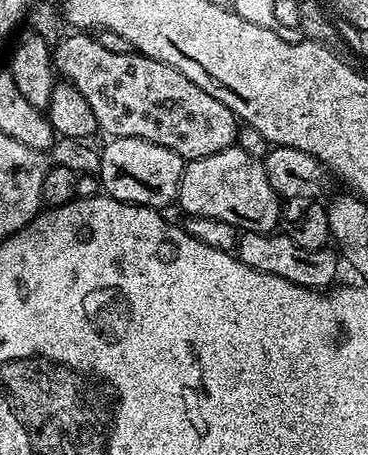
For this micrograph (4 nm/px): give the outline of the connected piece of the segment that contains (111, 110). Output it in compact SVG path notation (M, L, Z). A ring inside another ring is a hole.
M72 34L54 48L54 68L60 72L65 81L76 87L78 94L86 98L90 110L94 110L97 129L105 132L105 137L142 138L146 142L154 142L158 146L166 146L166 150L174 150L184 161L206 158L210 154L218 154L222 150L233 147L237 143L238 121L236 115L214 94L206 94L202 86L194 86L186 74L174 70L174 66L158 62L149 56L142 56L133 50L114 54L114 50L106 50L97 40L88 34Z

